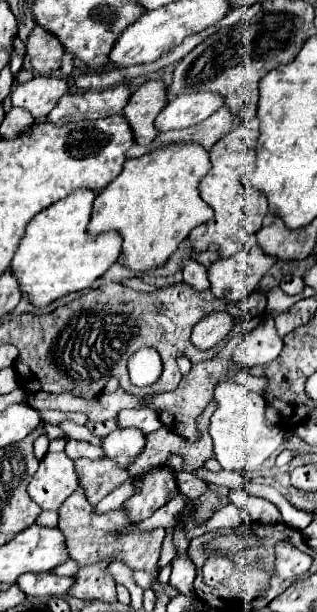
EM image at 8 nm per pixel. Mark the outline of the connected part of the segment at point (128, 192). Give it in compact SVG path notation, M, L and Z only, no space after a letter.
M168 144L140 158L126 160L120 176L94 200L88 234L118 232L122 236L122 266L132 272L150 272L168 262L188 234L212 218L212 210L198 192L198 182L210 170L202 146Z

